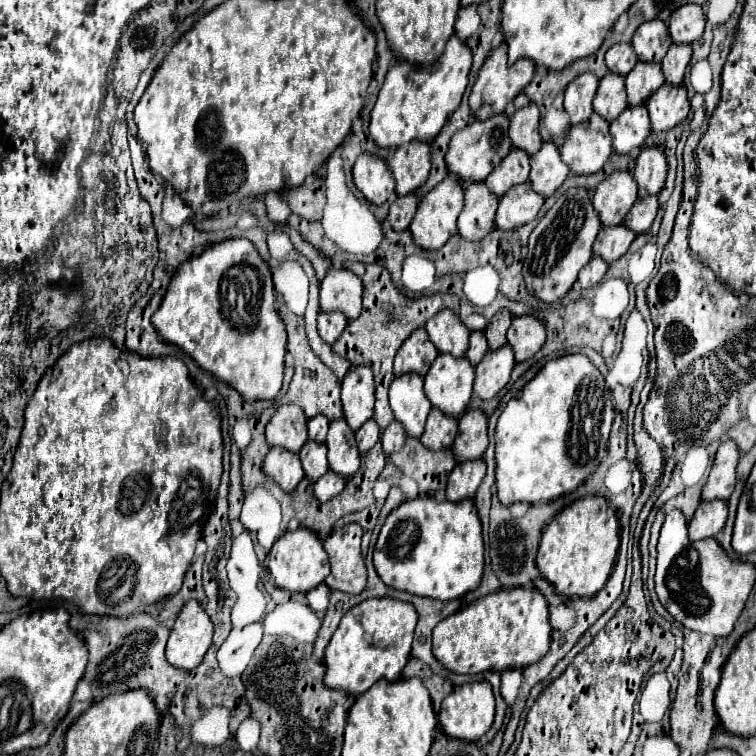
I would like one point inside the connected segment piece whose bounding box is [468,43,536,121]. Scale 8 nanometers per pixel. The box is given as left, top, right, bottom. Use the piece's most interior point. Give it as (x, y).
(498, 83)

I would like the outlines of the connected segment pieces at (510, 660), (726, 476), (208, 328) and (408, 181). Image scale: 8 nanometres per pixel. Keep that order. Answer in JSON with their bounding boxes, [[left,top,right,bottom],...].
[[432,589,550,673],[702,441,738,501],[152,239,286,401],[388,145,430,195]]

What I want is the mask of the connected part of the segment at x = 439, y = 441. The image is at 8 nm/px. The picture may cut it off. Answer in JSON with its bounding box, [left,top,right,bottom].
[420,407,458,451]

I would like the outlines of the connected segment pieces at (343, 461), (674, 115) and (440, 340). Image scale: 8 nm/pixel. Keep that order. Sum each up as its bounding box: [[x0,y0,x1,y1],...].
[[326,419,360,479],[646,83,690,133],[428,309,470,357]]

